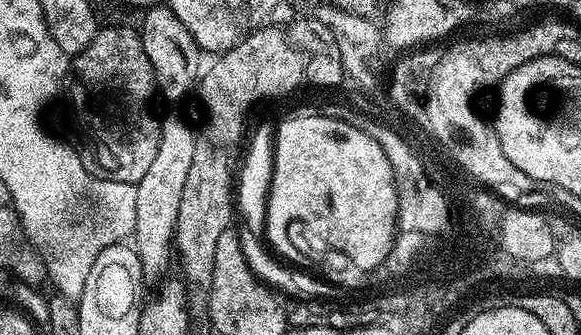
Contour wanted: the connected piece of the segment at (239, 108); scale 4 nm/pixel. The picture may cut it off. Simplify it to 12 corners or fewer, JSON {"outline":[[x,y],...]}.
{"outline":[[273,25],[203,72],[215,142],[232,143],[255,103],[306,79],[304,52]]}

